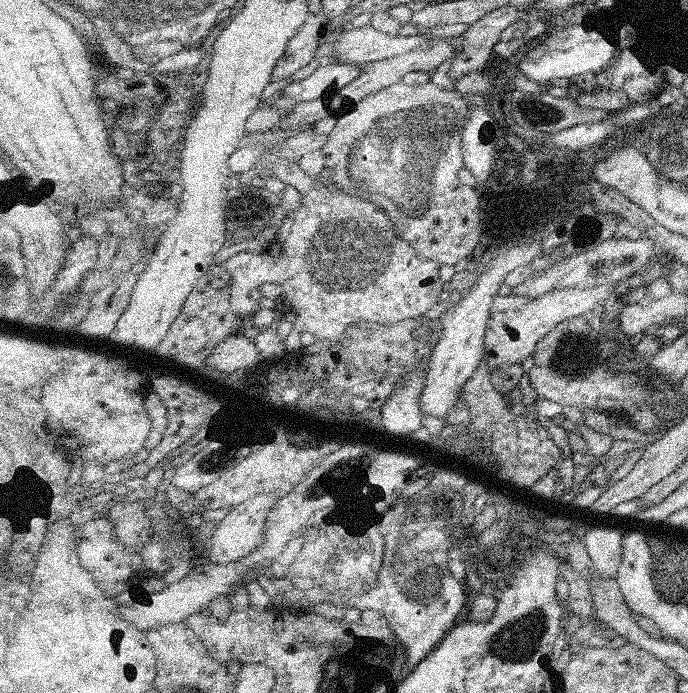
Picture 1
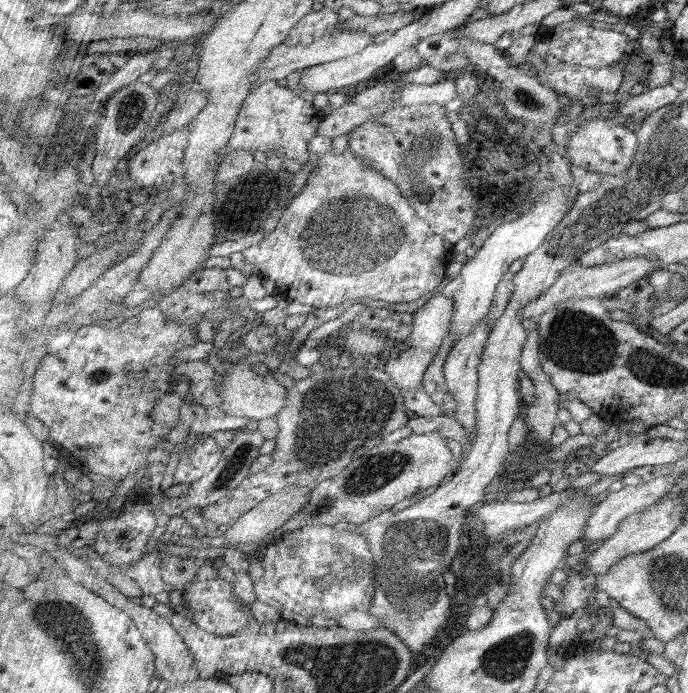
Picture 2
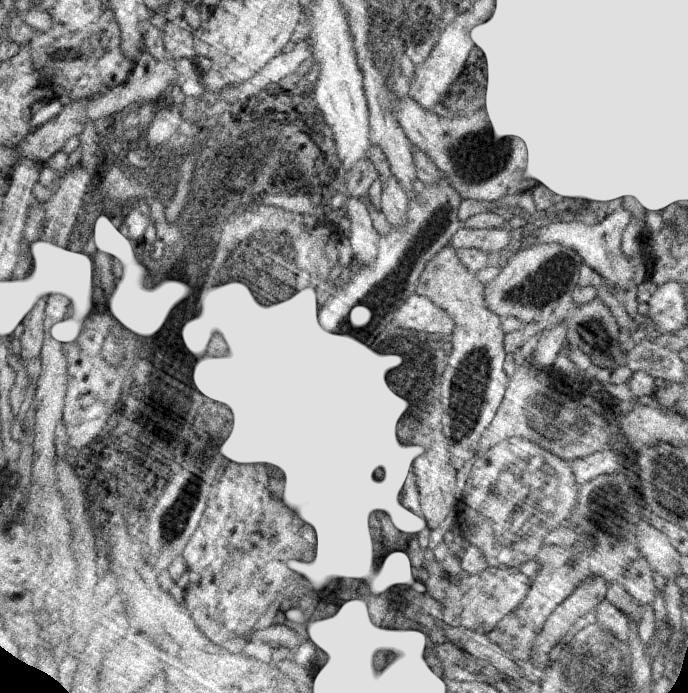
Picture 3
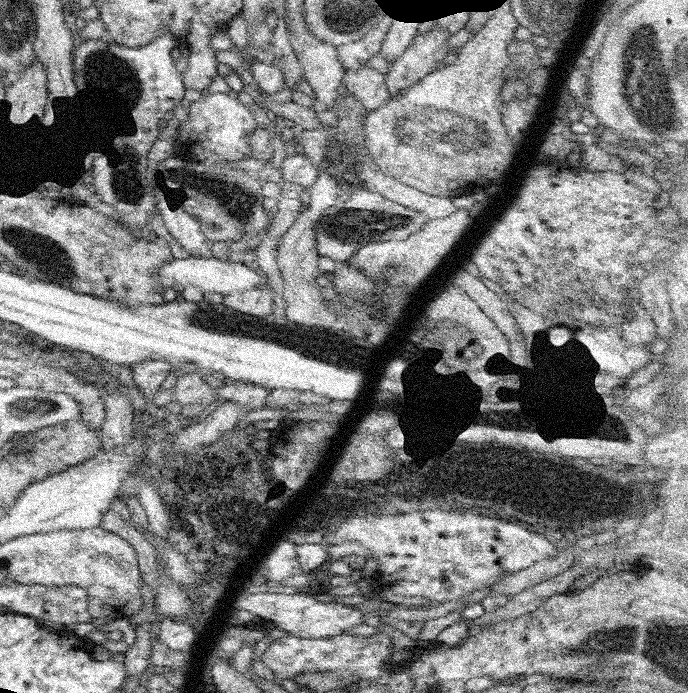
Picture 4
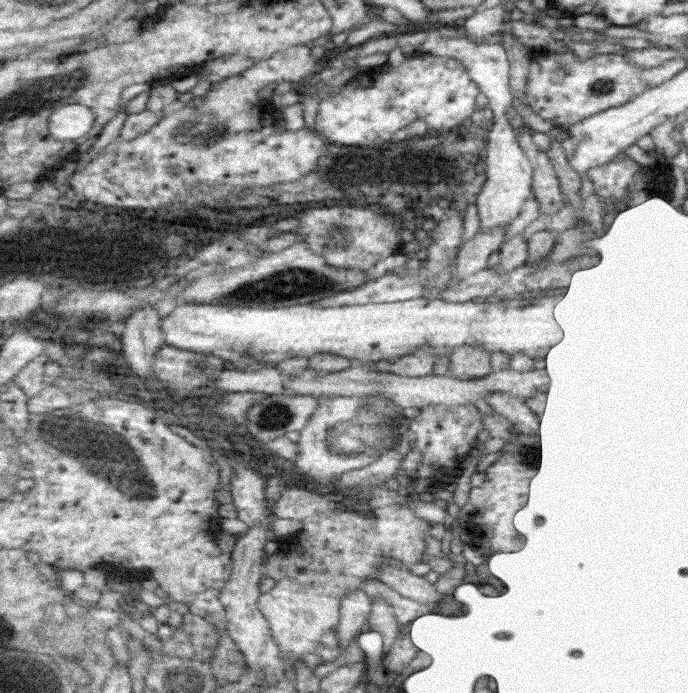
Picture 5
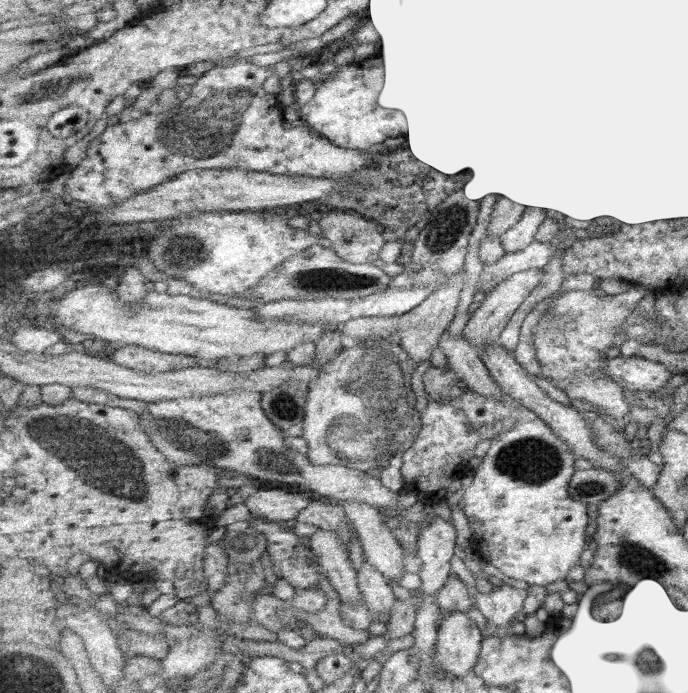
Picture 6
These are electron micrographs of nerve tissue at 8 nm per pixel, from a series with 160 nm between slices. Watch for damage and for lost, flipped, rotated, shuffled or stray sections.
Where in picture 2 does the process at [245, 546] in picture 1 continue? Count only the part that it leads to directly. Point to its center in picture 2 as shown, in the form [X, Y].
[272, 514]

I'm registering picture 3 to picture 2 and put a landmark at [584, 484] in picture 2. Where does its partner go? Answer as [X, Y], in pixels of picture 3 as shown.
[595, 229]

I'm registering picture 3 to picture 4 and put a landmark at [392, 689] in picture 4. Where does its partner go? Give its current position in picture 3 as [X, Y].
[0, 262]

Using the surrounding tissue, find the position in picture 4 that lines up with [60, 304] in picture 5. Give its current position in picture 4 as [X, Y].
[606, 441]

